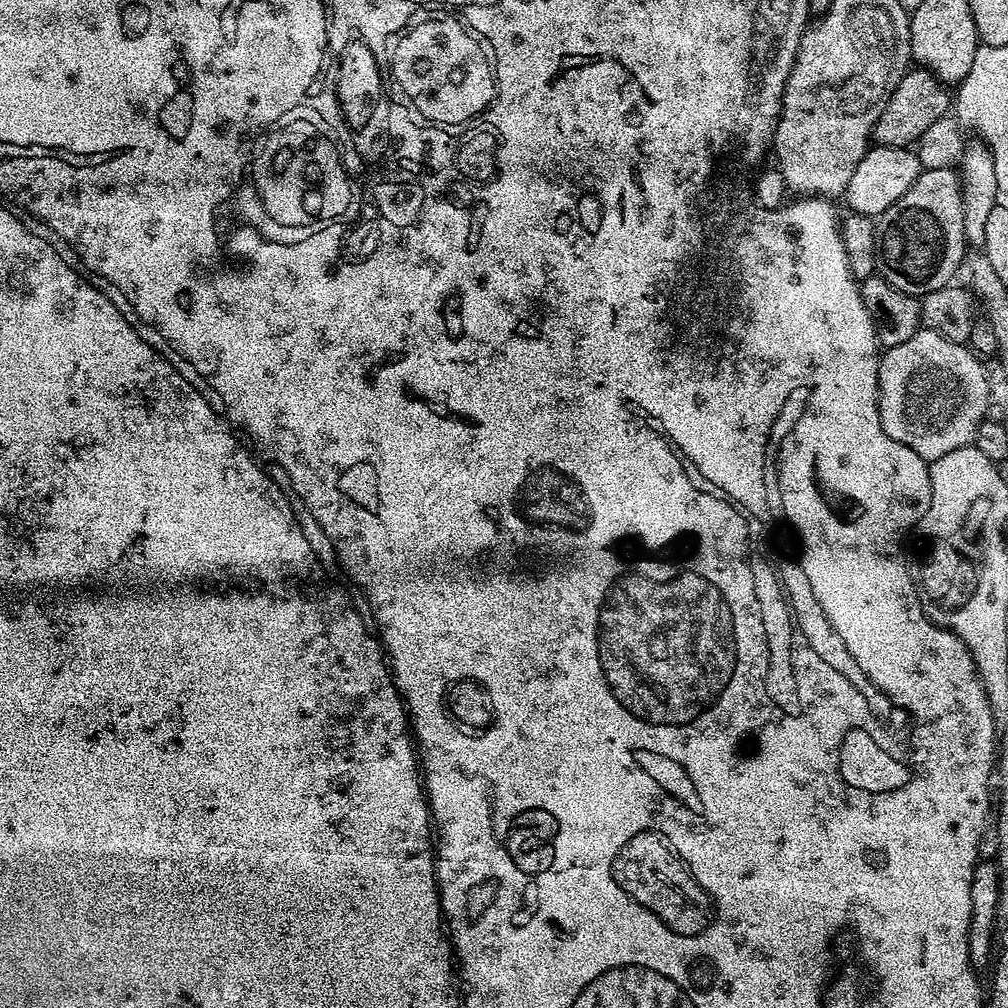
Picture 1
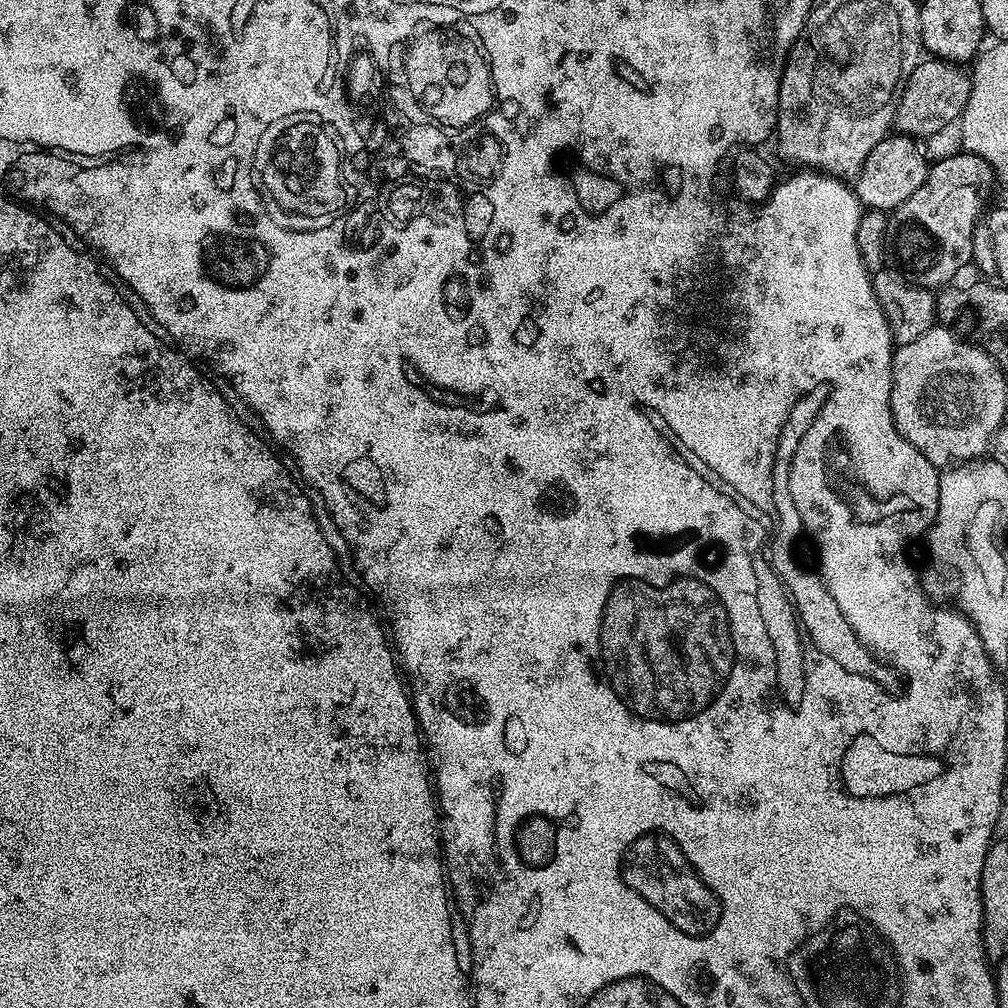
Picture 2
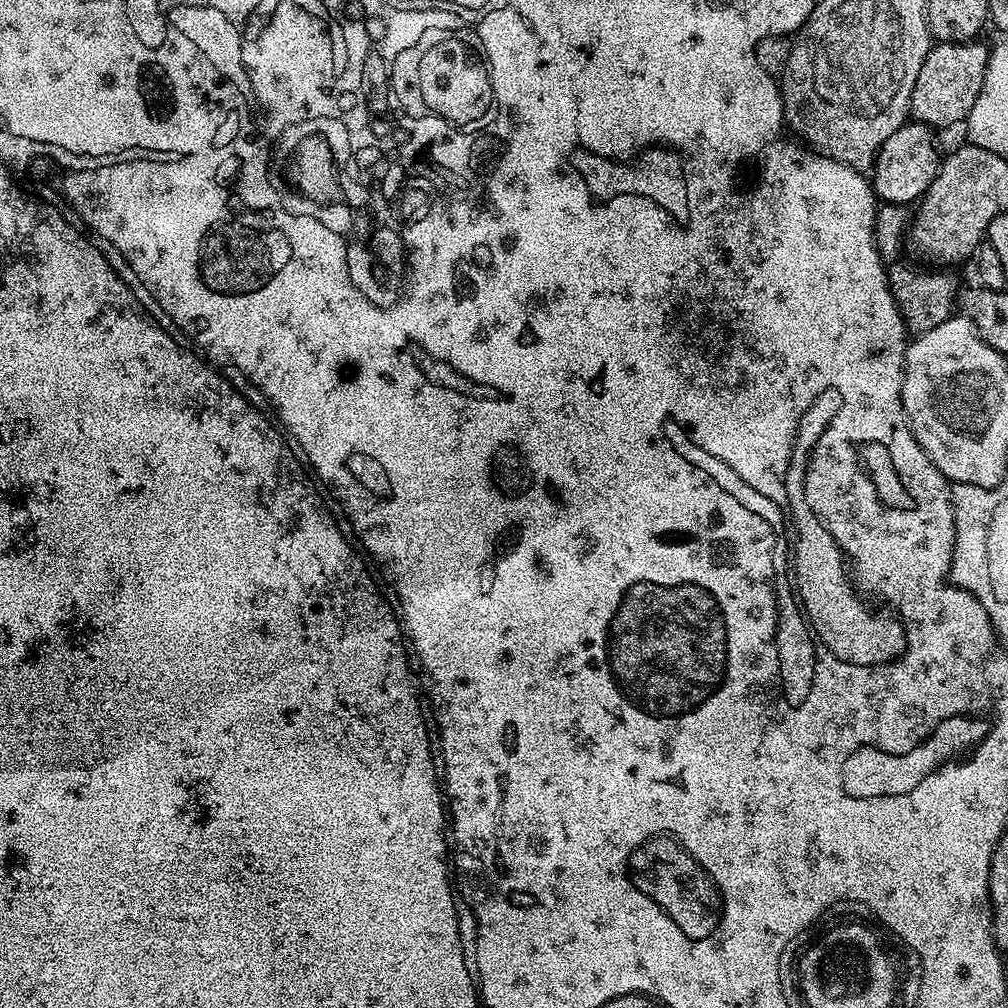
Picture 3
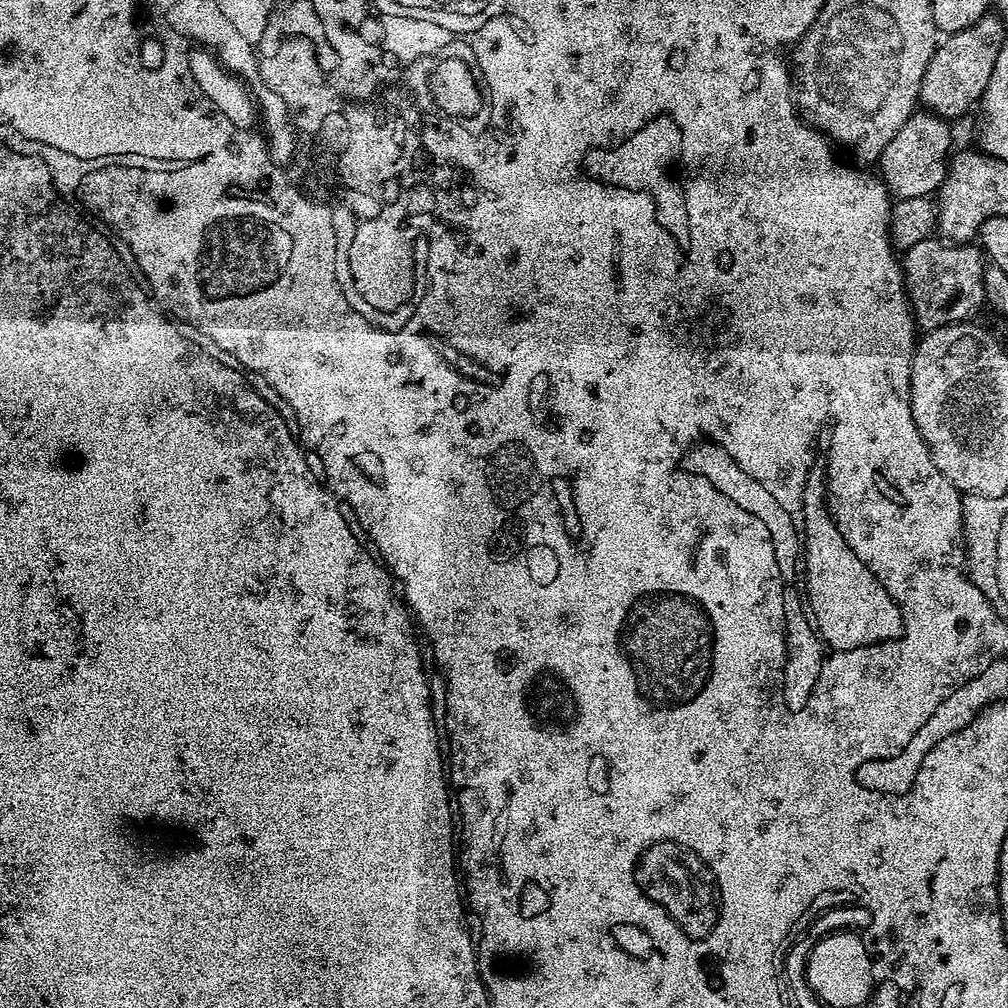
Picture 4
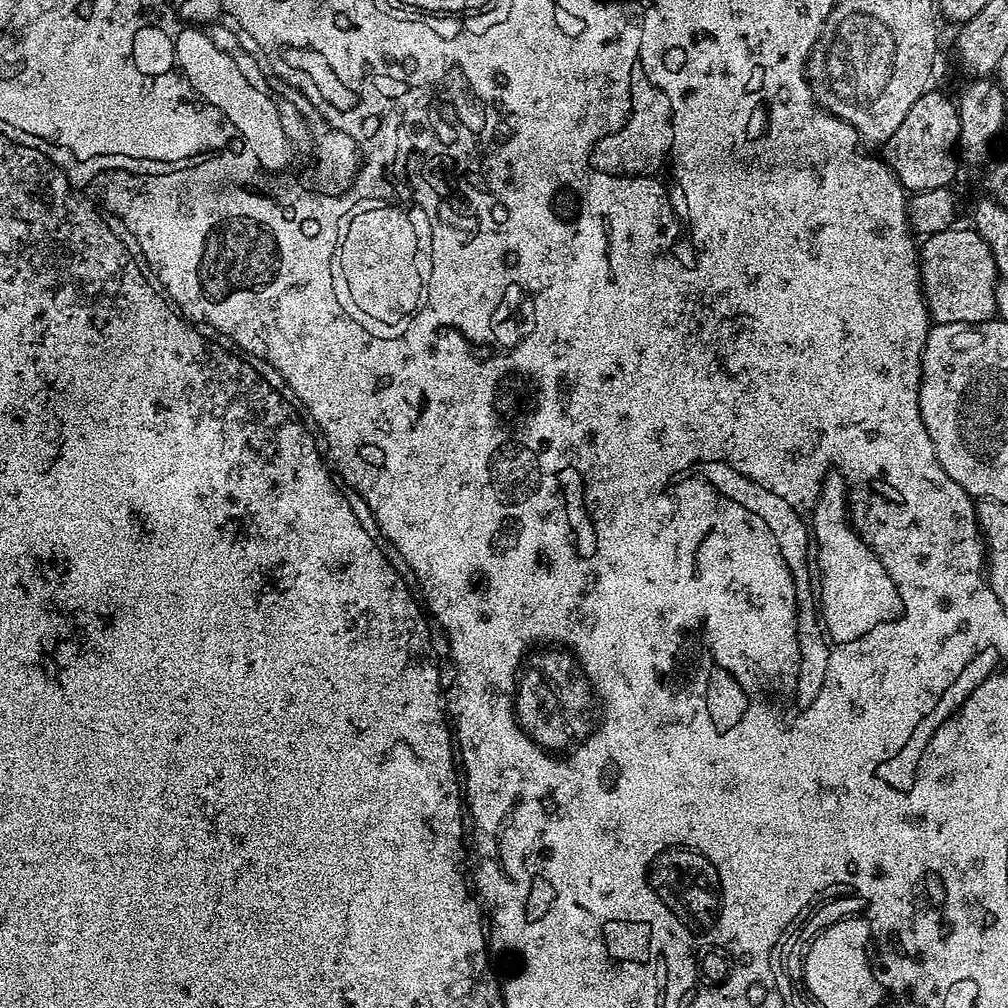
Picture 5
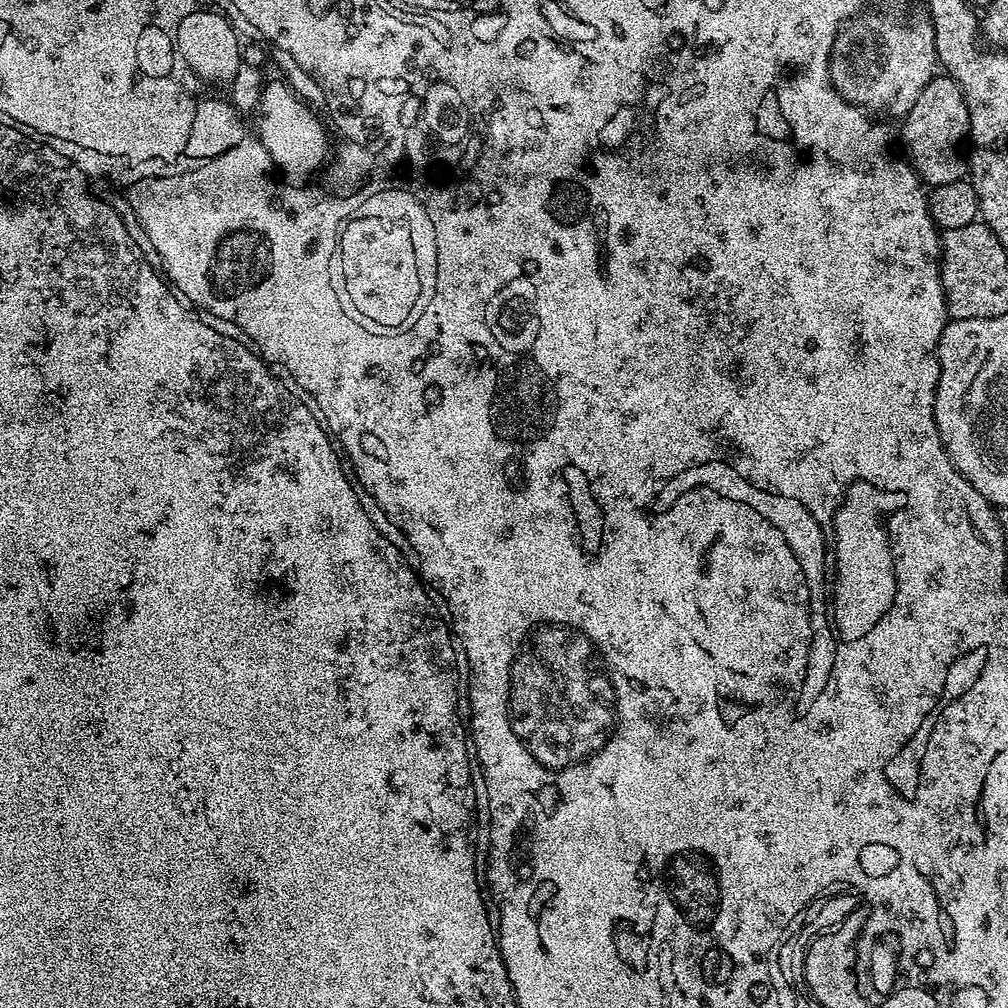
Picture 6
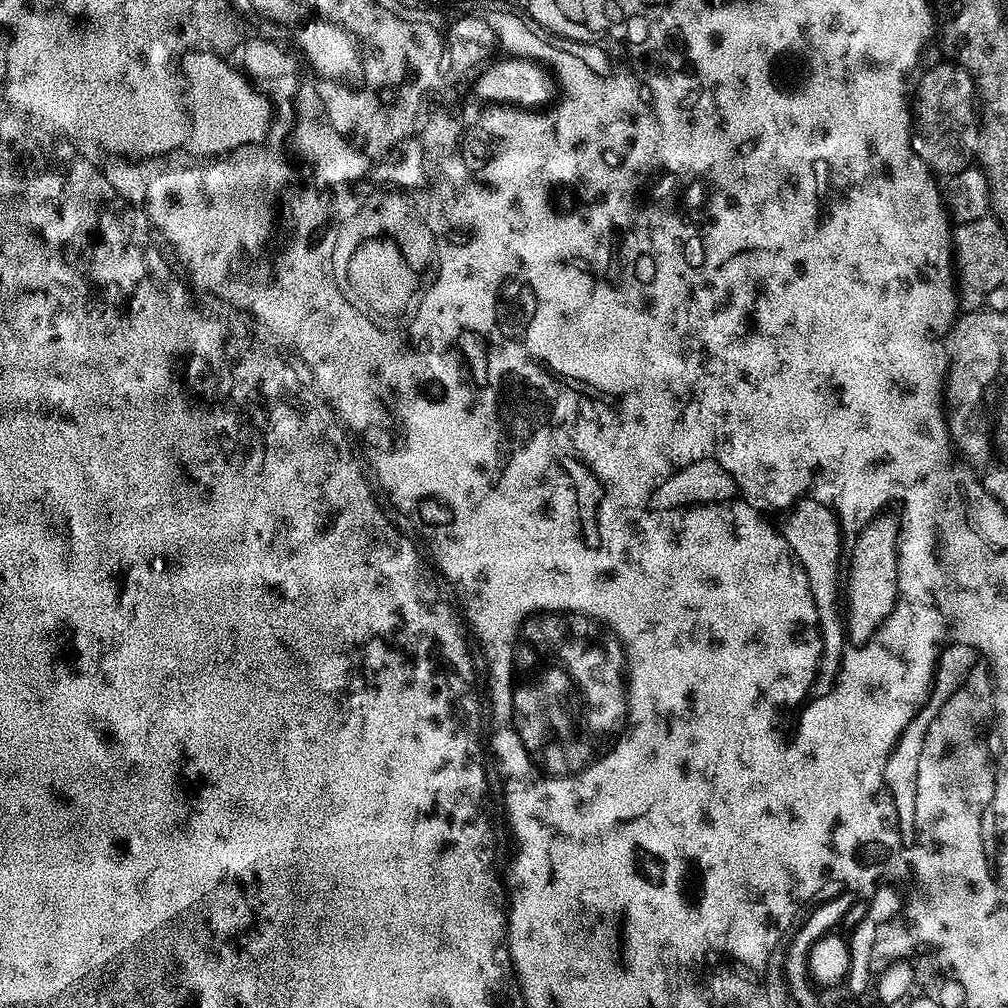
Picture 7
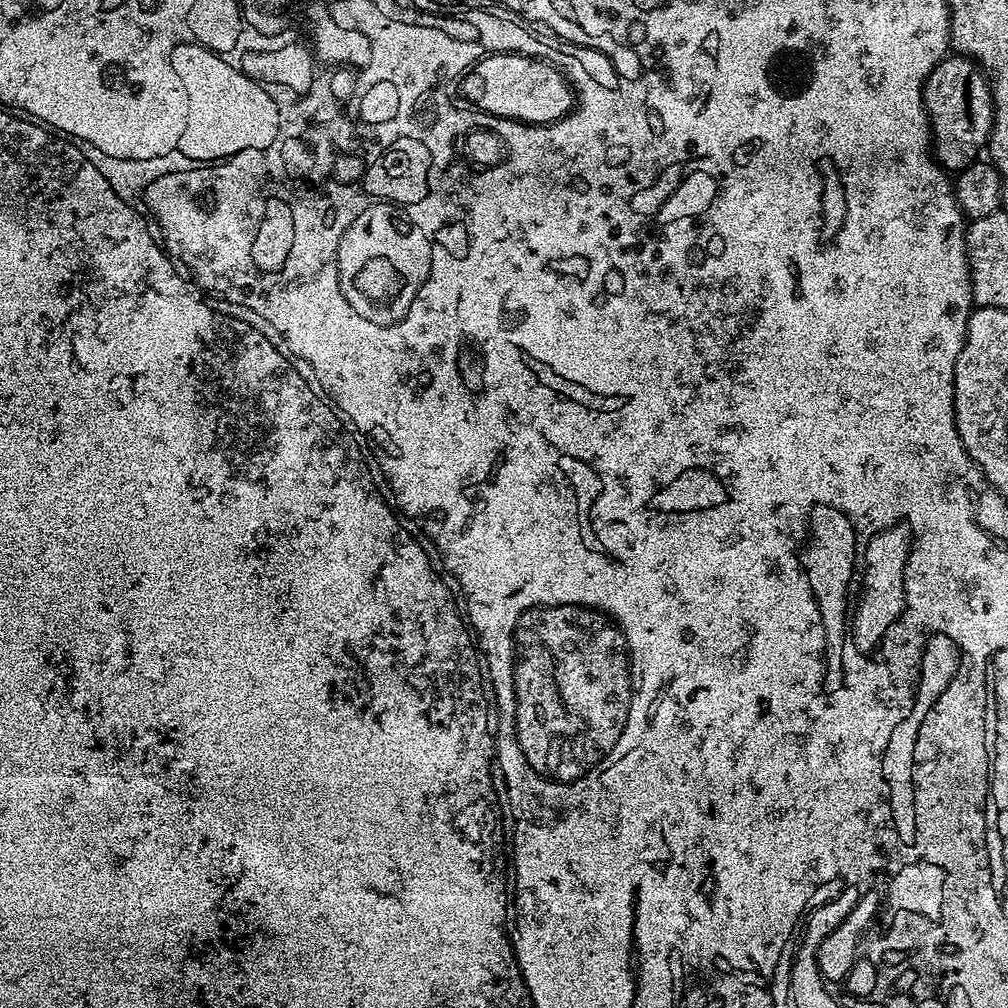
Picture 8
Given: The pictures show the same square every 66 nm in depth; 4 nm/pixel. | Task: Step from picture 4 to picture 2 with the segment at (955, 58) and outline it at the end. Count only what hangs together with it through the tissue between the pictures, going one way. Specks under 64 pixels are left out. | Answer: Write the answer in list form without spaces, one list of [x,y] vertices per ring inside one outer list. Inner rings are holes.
[[[924,58],[914,74],[910,74],[908,85],[904,88],[902,98],[898,102],[898,110],[894,121],[897,133],[913,138],[936,136],[943,128],[948,128],[959,121],[966,110],[966,102],[970,98],[972,77],[964,72],[959,63],[939,58]]]

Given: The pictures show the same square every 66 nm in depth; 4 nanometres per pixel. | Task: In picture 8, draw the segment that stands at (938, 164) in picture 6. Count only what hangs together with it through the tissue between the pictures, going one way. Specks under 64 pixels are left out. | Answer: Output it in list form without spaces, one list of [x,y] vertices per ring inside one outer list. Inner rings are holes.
[[[949,54],[926,78],[924,83],[924,111],[928,113],[930,129],[930,151],[936,157],[936,163],[952,174],[959,174],[970,164],[977,163],[979,154],[987,145],[988,135],[992,133],[992,91],[988,89],[988,82],[980,71],[975,60],[967,56]]]

